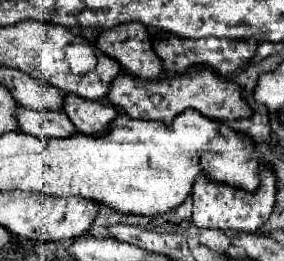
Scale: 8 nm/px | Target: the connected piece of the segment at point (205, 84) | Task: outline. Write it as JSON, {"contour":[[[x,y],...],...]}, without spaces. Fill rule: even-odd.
{"contour":[[[203,69],[203,71],[189,71],[185,75],[173,75],[159,81],[141,81],[131,75],[117,75],[115,83],[111,83],[111,91],[107,95],[111,105],[121,107],[133,119],[157,119],[169,123],[173,117],[187,109],[195,109],[209,119],[241,119],[251,117],[249,105],[241,99],[241,87],[227,79],[221,79],[217,73]]]}

